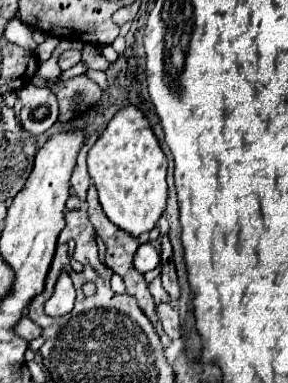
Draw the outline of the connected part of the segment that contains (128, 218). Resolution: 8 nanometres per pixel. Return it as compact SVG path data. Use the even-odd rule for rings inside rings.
M123 107L115 113L87 155L87 171L111 223L133 237L155 227L167 201L167 157L159 147L147 117L137 107Z

